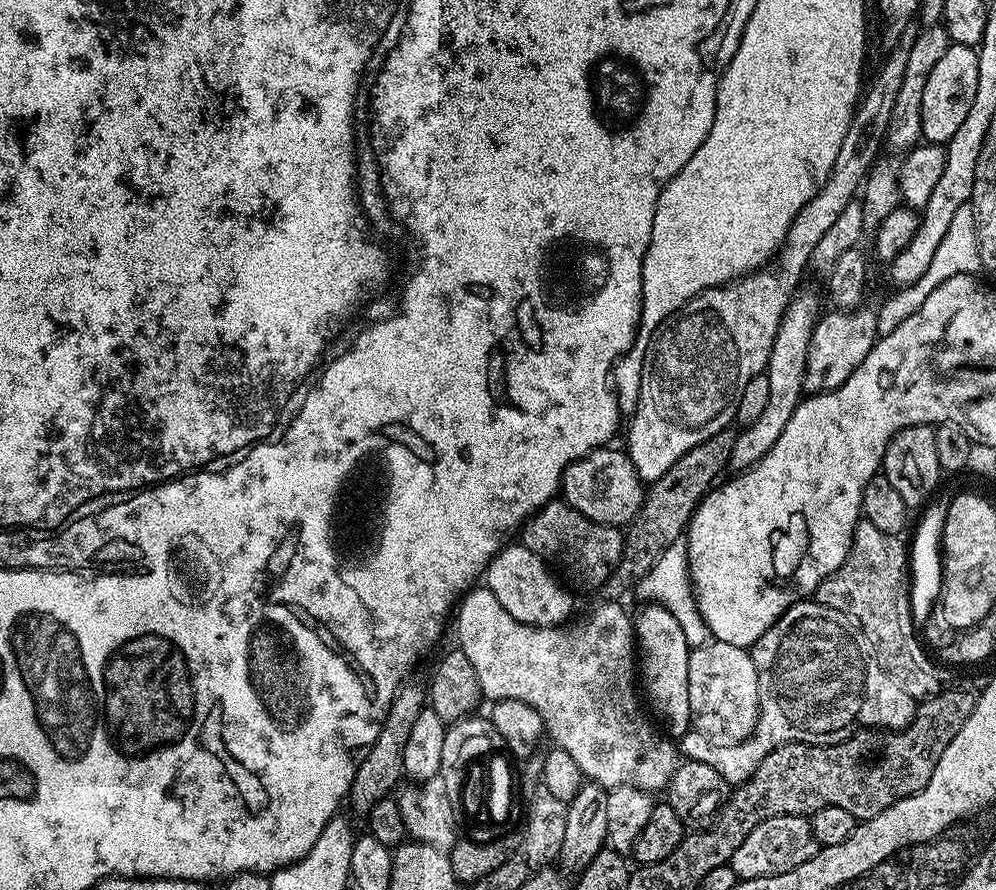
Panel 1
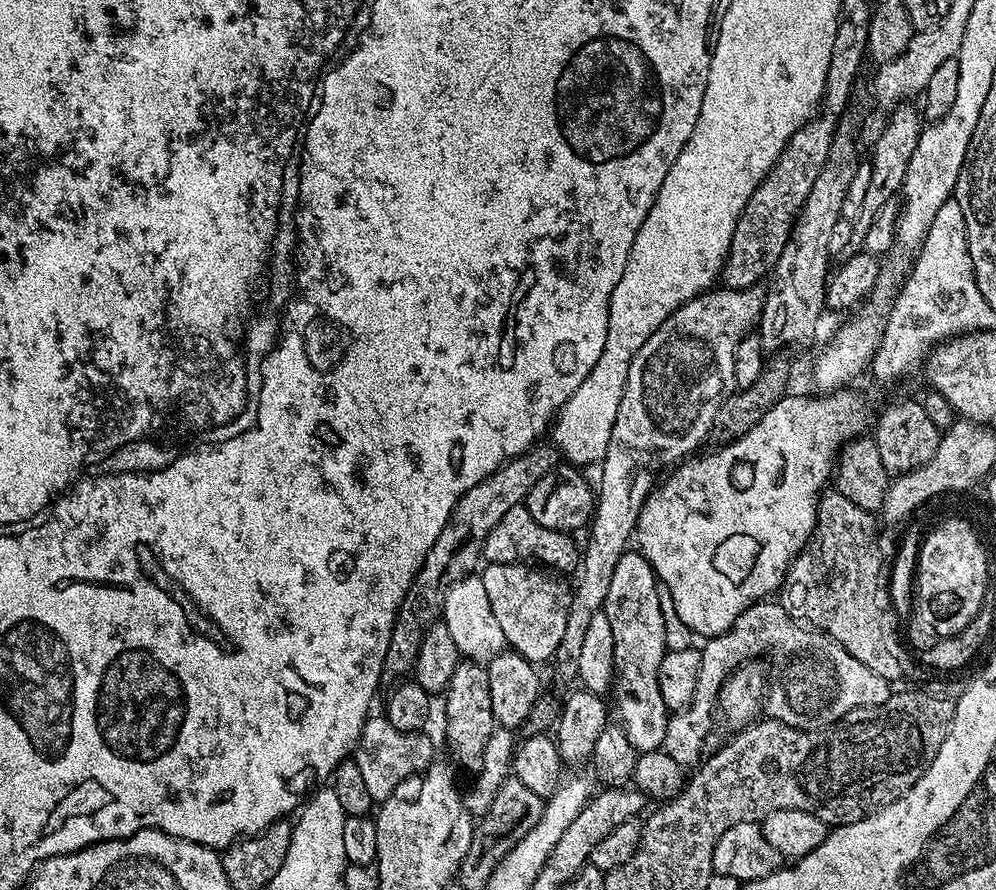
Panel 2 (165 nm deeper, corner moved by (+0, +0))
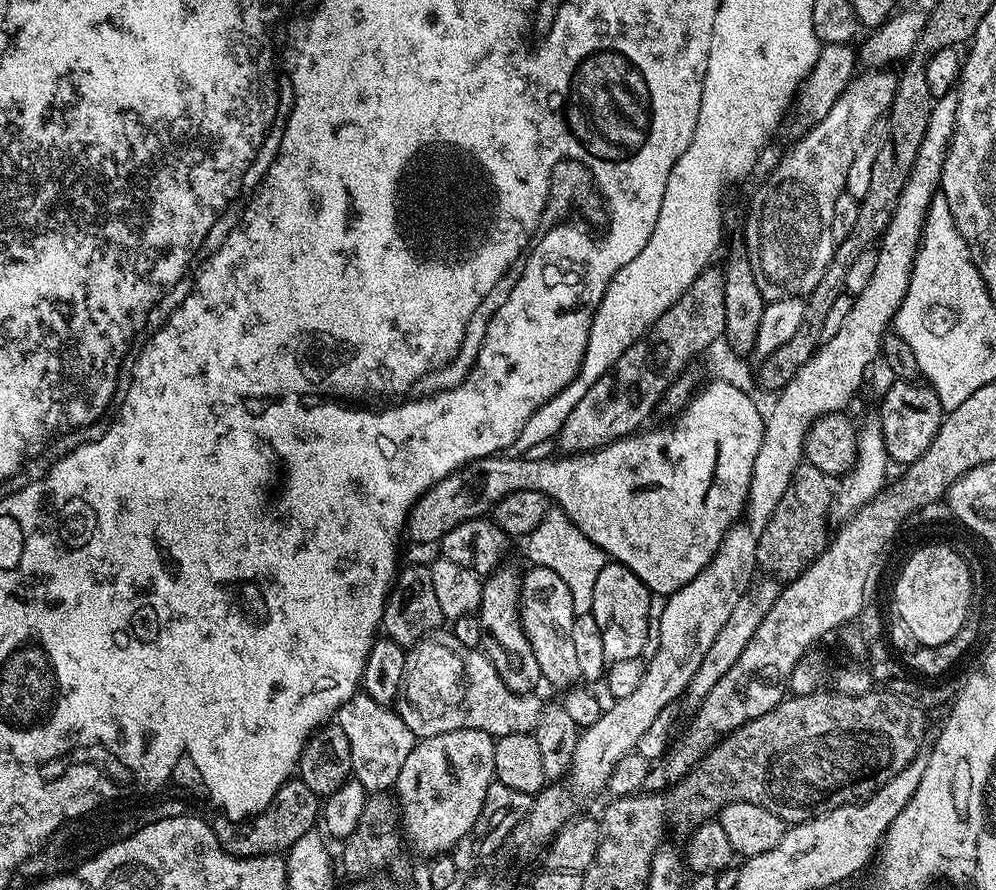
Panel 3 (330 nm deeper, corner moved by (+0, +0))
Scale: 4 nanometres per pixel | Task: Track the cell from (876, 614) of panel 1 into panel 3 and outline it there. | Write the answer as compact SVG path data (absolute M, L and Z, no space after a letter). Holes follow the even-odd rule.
M802 462L794 470L790 486L786 486L786 494L782 494L782 502L778 502L756 551L757 565L768 571L765 573L774 574L777 581L795 580L825 547L830 528L828 532L824 519L834 504L834 488L828 484L829 477L810 463Z

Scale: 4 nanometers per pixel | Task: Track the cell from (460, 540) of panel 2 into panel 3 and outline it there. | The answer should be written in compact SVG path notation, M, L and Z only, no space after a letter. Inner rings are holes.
M709 266L686 286L686 294L662 314L652 324L651 328L644 333L644 337L635 340L632 345L624 351L622 358L590 390L586 390L585 396L579 400L578 406L570 410L570 418L562 426L558 437L560 452L564 454L579 454L582 452L592 452L595 448L604 448L607 444L614 443L615 440L621 440L623 436L631 436L643 429L649 423L648 419L655 413L660 405L663 396L669 386L679 377L687 368L692 359L703 354L707 347L715 339L723 337L724 327L726 326L726 294L724 293L724 274L719 267Z

